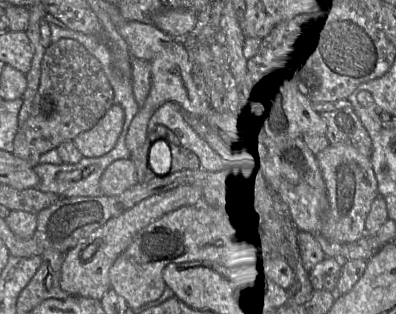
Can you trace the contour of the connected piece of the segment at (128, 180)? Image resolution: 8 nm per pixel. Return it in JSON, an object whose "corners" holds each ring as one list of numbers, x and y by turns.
{"corners":[[130,158,118,159,106,167,100,178,103,196,117,196,137,182,135,166]]}

